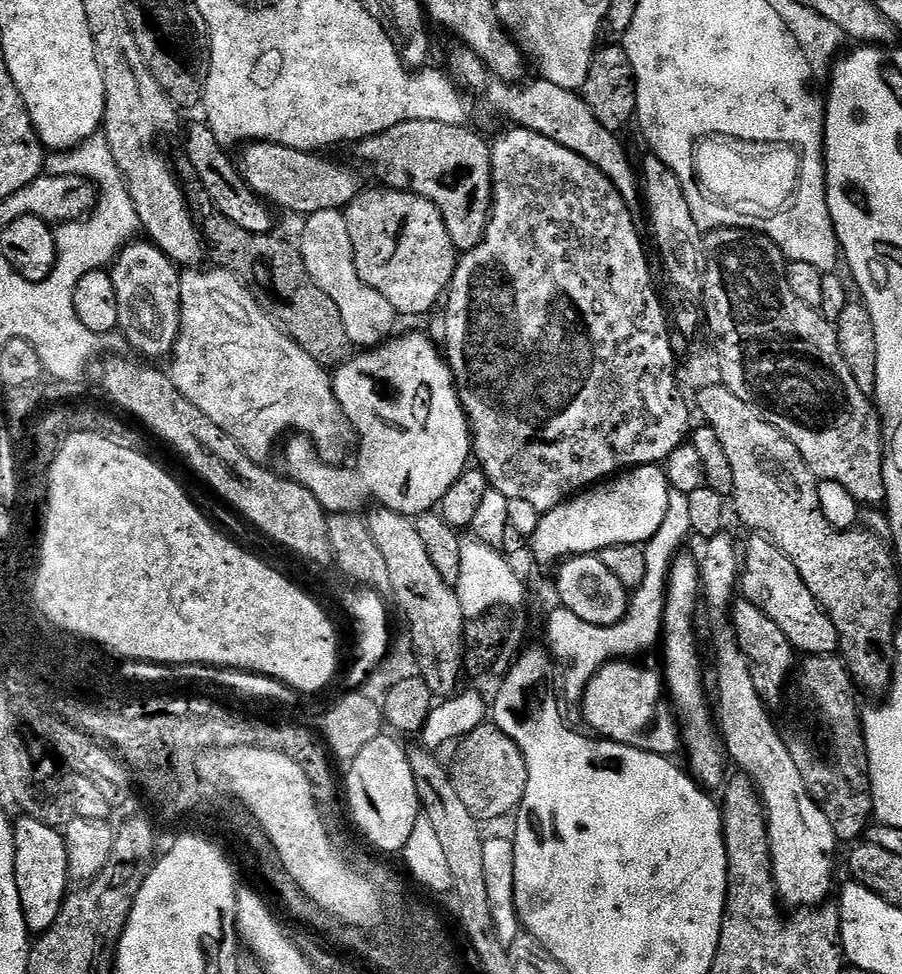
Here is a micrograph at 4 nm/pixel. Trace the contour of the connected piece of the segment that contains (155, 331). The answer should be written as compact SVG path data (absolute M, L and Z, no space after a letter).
M144 238L125 244L124 249L116 253L116 259L110 265L110 275L118 294L119 331L124 332L134 351L141 352L144 356L167 357L176 345L180 329L180 274L181 269L172 263L172 259Z

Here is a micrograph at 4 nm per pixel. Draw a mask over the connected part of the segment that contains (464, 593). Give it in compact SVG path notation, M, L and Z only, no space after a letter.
M468 534L460 539L459 557L462 561L459 567L459 578L455 582L456 597L462 607L464 618L469 620L480 619L481 616L500 610L496 608L520 609L526 602L526 588L518 573L512 568L508 559L497 547L490 546Z

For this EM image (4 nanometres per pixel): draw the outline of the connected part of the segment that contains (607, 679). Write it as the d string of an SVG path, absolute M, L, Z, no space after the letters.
M627 659L614 660L607 664L603 664L603 666L596 671L596 677L588 683L586 690L584 691L584 699L582 701L582 709L584 708L584 720L590 727L593 728L591 731L595 733L597 737L605 740L613 740L614 742L625 744L631 748L637 748L643 752L653 752L659 756L666 756L669 758L675 757L675 752L677 751L679 753L682 748L682 733L680 731L678 717L670 703L669 697L666 695L666 685L662 679L661 673L657 671L657 669L655 672L652 668L639 668L636 664L639 663L629 662Z

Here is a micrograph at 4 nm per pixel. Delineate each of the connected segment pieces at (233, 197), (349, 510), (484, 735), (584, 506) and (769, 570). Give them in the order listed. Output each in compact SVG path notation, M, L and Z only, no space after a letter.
M207 122L189 126L188 133L184 136L183 155L190 162L190 166L194 166L194 174L198 174L202 186L206 186L210 193L210 198L214 198L214 206L218 206L218 210L222 210L222 214L226 214L230 222L242 226L242 230L250 230L250 234L271 233L273 211L254 194L254 190L250 190L250 186L240 176L239 167L234 163L233 157L231 160L224 152L227 152L225 145L220 144L218 138L214 138L214 130L210 130Z
M420 332L398 336L353 355L352 359L331 373L332 389L352 423L358 441L358 452L360 448L360 457L353 468L326 463L316 452L312 441L305 436L292 434L287 437L288 445L284 448L287 475L306 486L329 514L356 514L361 511L359 508L367 509L373 504L389 508L403 516L423 516L439 505L446 490L458 482L473 459L468 416L460 404L456 385L452 383L452 371L448 368L448 361L441 349L437 345L436 349Z
M491 722L483 723L461 739L458 747L452 764L450 760L450 771L454 790L458 790L458 798L462 798L466 810L481 822L496 820L499 816L511 817L522 802L528 781L522 750Z
M643 464L640 468L633 468L631 470L625 470L615 478L609 479L607 482L601 482L567 500L563 504L552 508L549 512L541 515L540 521L538 522L537 529L534 530L530 537L530 548L532 544L532 556L540 564L552 564L556 566L561 563L565 558L569 556L591 556L598 554L606 546L618 546L619 544L638 544L643 545L645 542L651 540L654 534L658 534L658 526L662 526L662 518L666 518L666 506L668 505L668 476L665 474L663 467L655 464Z
M759 534L742 548L742 571L739 591L743 599L748 600L758 610L762 610L774 618L775 624L782 629L782 634L790 638L793 649L804 656L830 656L839 649L838 630L834 630L834 622L825 614L820 603L810 594L810 586L802 582L802 574L798 574L798 566L782 554L782 550L772 543L767 536Z

